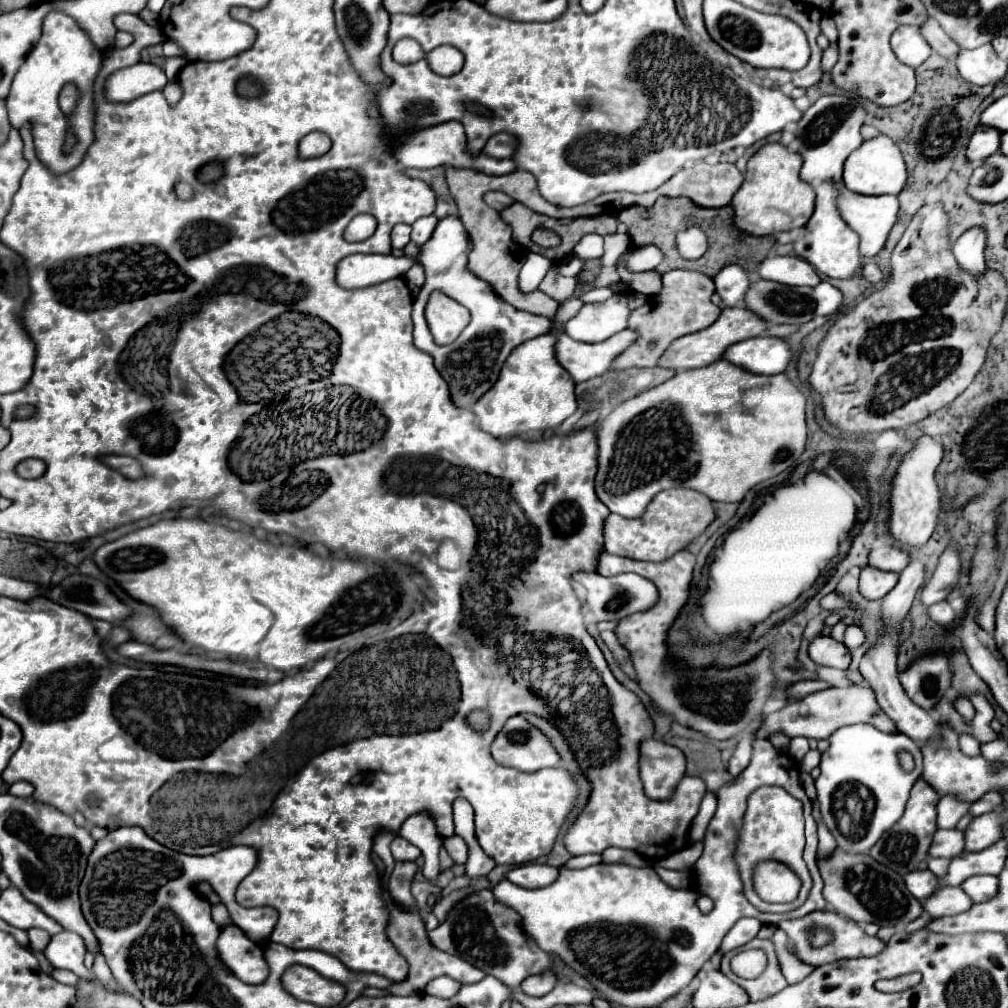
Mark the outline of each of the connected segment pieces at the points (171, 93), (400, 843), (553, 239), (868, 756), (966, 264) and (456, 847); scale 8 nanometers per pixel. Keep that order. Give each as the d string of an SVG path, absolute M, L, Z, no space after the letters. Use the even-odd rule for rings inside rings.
M169 81L165 87L163 87L163 95L167 99L169 105L175 105L179 99L181 99L181 87L177 81Z
M399 835L391 843L391 853L395 861L415 861L417 857L421 857L421 849Z
M537 229L531 239L541 247L557 247L561 243L561 237L551 229Z
M859 723L859 725L847 725L829 737L829 749L825 753L821 753L819 769L821 769L821 775L815 781L815 785L817 785L817 801L821 803L823 823L827 825L831 835L837 839L837 847L841 851L865 853L903 815L905 803L909 799L909 791L911 791L913 783L919 779L923 765L921 765L921 749L909 737L905 737L901 733L887 735L887 733L877 731L871 725ZM899 749L907 749L913 755L915 769L911 773L905 773L899 767L899 763L897 763Z
M979 227L965 231L965 235L961 235L961 239L957 239L953 245L953 255L959 267L973 279L983 277L987 271L983 251L985 251L985 231Z
M453 835L453 837L445 839L443 845L445 845L445 849L449 851L449 855L451 855L451 859L453 859L455 863L465 863L465 861L467 861L467 851L469 851L469 849L467 849L465 839L461 839L459 835Z

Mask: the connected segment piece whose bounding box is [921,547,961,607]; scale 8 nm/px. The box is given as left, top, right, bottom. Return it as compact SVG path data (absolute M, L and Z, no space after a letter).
M947 547L939 559L939 565L933 577L921 591L921 603L925 607L943 601L951 593L951 589L957 585L957 579L959 579L959 567L961 567L959 553L955 551L955 547Z

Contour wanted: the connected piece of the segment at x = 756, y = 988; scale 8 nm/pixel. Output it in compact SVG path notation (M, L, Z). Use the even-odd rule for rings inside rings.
M753 939L749 941L745 947L739 947L731 953L725 953L723 959L721 959L721 973L727 975L731 981L735 981L737 985L741 985L743 989L747 989L751 1001L761 1001L761 999L767 999L771 995L777 995L779 991L783 991L787 987L787 981L785 977L781 975L781 969L779 969L779 963L777 963L777 955L775 955L775 947L773 947L773 941L769 939ZM745 949L763 949L767 953L767 968L763 971L760 977L757 979L741 979L737 977L731 967L729 967L729 961L733 957L733 953L737 951L745 951Z

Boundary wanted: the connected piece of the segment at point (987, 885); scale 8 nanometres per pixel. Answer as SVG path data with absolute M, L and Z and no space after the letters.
M975 875L975 877L969 877L961 885L961 889L971 897L973 903L981 903L981 901L991 899L991 895L995 895L997 877L993 877L993 875Z

